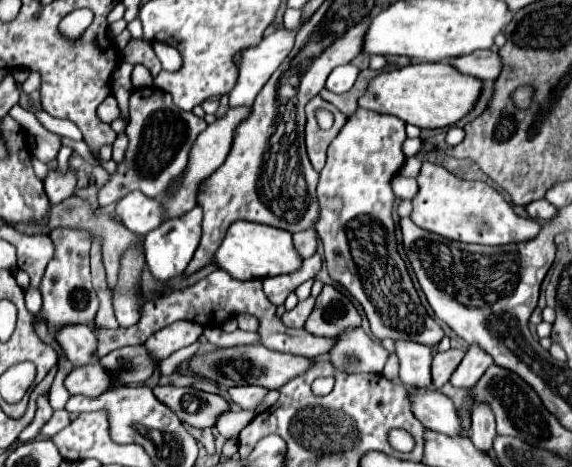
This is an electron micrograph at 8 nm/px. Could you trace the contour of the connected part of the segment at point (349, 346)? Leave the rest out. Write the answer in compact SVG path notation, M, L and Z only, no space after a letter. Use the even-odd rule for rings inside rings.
M357 327L345 329L345 333L335 337L329 363L343 373L381 373L387 355L389 353L375 339Z

